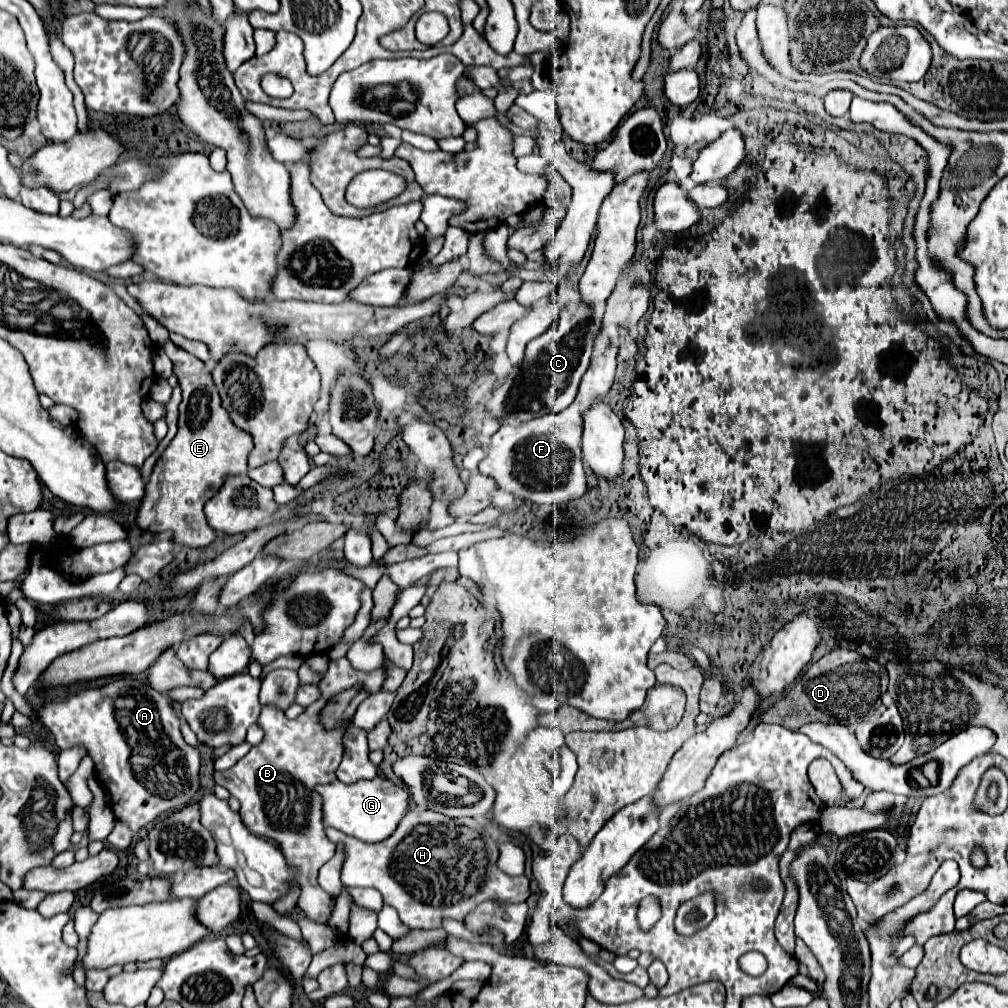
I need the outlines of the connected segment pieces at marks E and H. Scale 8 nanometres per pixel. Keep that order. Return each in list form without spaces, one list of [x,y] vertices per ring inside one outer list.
[[[170,339],[162,349],[172,359],[174,373],[182,387],[180,421],[176,437],[158,459],[150,481],[146,483],[146,495],[140,501],[136,525],[148,533],[170,531],[176,545],[206,547],[214,543],[218,535],[208,527],[202,509],[206,501],[218,493],[228,475],[242,475],[248,471],[246,459],[254,443],[246,431],[234,427],[228,413],[222,409],[220,395],[206,365],[188,351],[176,347]]]
[[[408,811],[390,839],[382,843],[362,843],[332,827],[326,827],[326,835],[334,843],[342,843],[342,883],[378,889],[384,903],[392,905],[410,929],[440,927],[444,917],[462,921],[486,899],[520,903],[530,895],[526,877],[510,877],[498,869],[498,845],[472,817],[450,819],[436,811]]]

